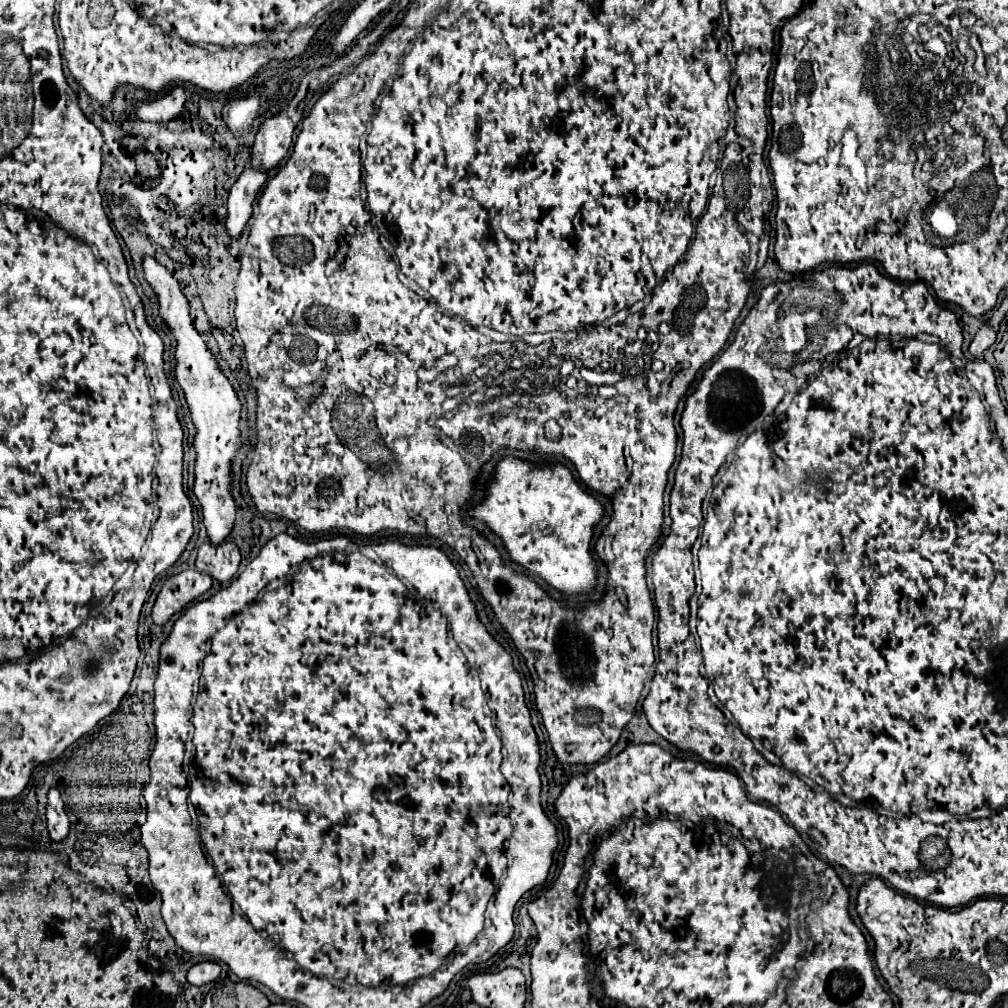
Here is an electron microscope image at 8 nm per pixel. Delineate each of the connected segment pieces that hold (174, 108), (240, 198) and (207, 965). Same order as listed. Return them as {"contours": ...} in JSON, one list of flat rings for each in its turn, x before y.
{"contours":[[[174,86,170,94,162,98,152,98,136,104,136,114,146,122,170,122,180,116,186,102,186,94,182,86]],[[248,162,244,172,240,174,240,178,234,182,230,196,228,196,228,216,226,216,226,230,232,240,240,238,244,226,252,218,254,200,258,198,258,192,262,188,262,184,266,182,266,178,268,176,264,172,252,170,252,166]],[[200,962,188,970,188,982,192,986,204,986,220,976,220,964,216,962]]]}

